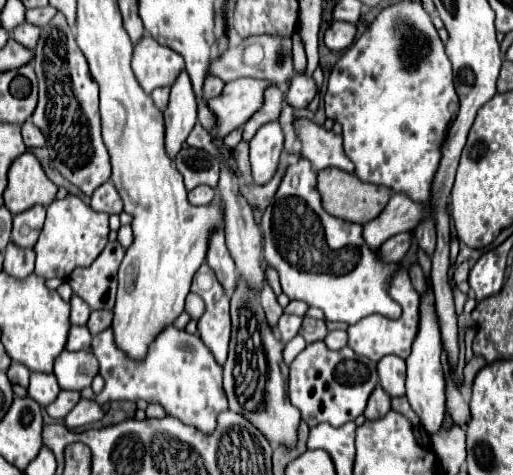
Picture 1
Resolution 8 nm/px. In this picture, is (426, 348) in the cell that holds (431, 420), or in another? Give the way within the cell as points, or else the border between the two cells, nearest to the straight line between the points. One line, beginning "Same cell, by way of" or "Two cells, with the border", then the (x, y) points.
Same cell, by way of (432, 384)

